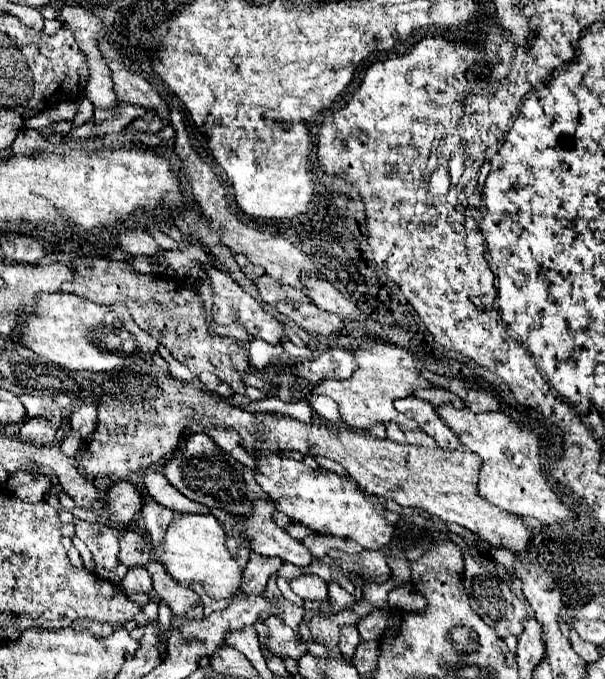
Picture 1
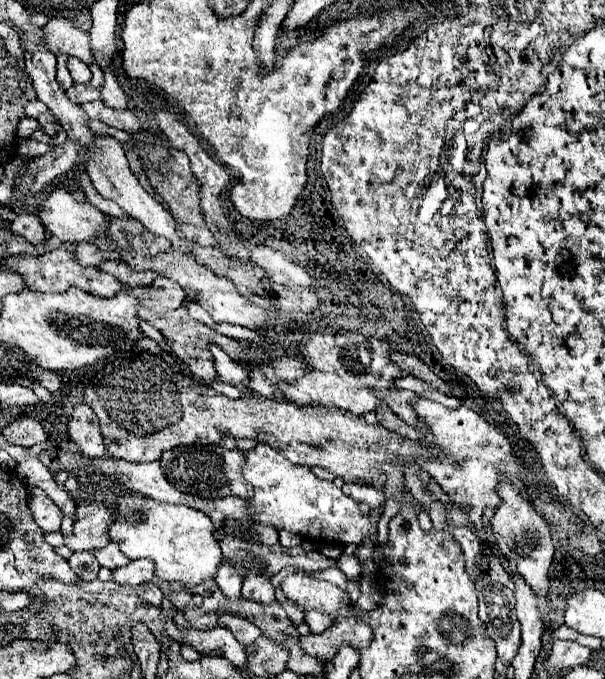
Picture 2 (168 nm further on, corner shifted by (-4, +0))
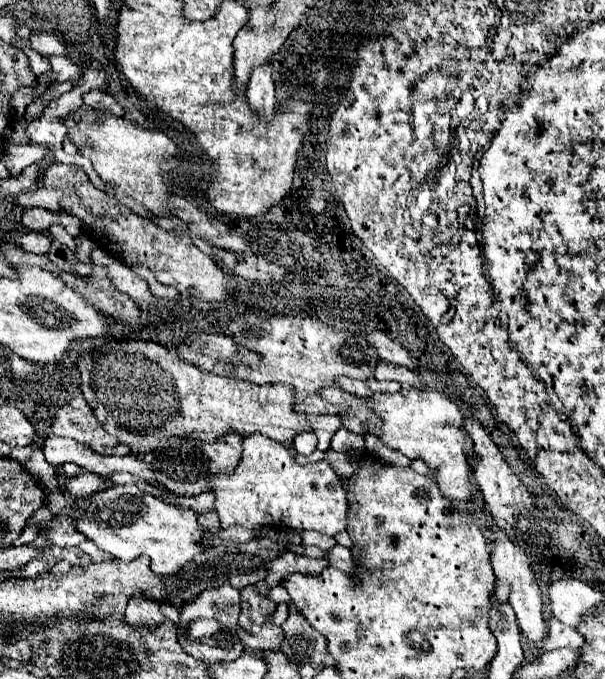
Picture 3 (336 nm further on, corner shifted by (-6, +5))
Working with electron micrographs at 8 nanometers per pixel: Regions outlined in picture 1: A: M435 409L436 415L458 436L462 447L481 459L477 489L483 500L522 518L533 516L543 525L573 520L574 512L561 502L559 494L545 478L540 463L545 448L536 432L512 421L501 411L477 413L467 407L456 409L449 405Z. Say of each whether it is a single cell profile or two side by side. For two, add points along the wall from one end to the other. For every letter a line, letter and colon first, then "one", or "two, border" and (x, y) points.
A: one

